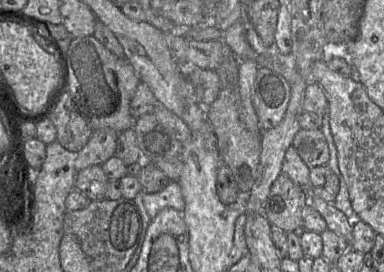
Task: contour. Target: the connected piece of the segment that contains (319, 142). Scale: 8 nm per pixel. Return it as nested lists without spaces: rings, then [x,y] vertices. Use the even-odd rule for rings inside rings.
[[[300,128],[293,138],[292,146],[310,169],[326,165],[329,161],[329,148],[321,129]]]

